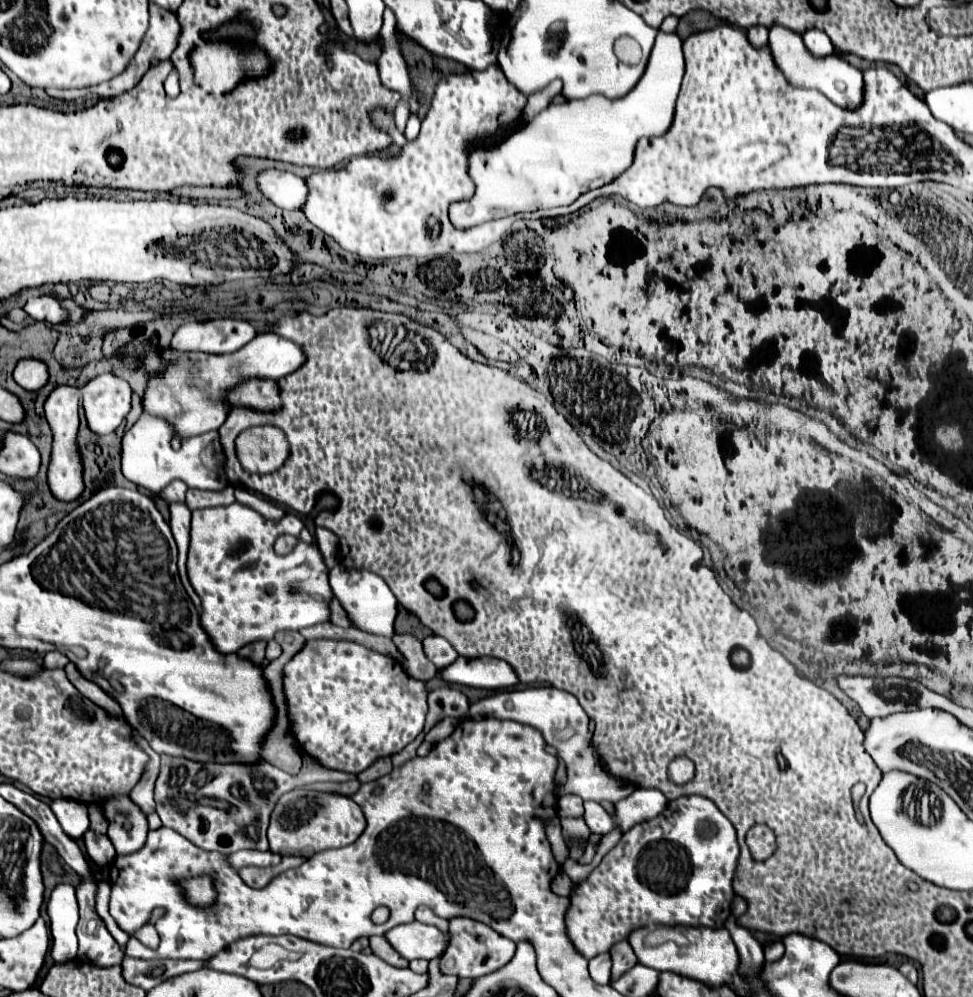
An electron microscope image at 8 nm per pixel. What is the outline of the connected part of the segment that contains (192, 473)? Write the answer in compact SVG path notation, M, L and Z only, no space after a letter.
M141 416L125 432L125 436L121 440L123 476L127 480L131 480L133 484L145 488L151 494L163 490L169 482L175 479L182 480L189 488L199 488L199 490L223 490L227 486L227 480L223 480L223 476L219 476L221 452L219 452L217 431L185 438L182 440L180 450L177 451L171 448L169 440L171 440L171 426L165 420L159 420L153 416Z

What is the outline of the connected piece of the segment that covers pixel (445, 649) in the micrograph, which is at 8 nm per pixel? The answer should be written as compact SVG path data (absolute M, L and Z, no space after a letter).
M427 636L425 640L423 640L423 650L425 650L425 654L427 654L427 658L439 668L439 670L443 670L443 668L447 668L449 664L453 664L455 660L457 660L457 652L455 652L455 648L445 640L445 638L441 638L441 636Z

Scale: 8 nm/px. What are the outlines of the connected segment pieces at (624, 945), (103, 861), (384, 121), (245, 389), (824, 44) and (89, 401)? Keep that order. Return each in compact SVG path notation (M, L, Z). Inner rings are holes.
M627 940L613 944L611 950L609 950L609 956L611 956L612 962L611 980L617 980L621 974L625 974L627 970L631 970L631 968L639 962L639 960L635 958L635 952L633 952L633 948L629 946Z
M93 830L87 832L87 836L83 836L87 852L89 852L89 860L93 862L93 866L97 868L105 868L115 860L115 850L111 848L111 840L107 840L107 836L95 834Z
M377 110L375 114L373 114L373 120L375 120L375 126L377 128L383 128L385 132L389 132L391 136L393 136L393 116L391 114L387 114L387 112L383 112L383 110Z
M251 378L229 394L233 406L251 406L255 410L273 410L283 402L283 392L275 380Z
M809 30L803 34L803 40L807 44L807 48L815 54L815 56L827 56L833 54L833 44L831 40L825 36L825 32L821 30Z
M101 374L85 384L85 416L89 430L105 436L117 430L131 410L131 386L115 374Z

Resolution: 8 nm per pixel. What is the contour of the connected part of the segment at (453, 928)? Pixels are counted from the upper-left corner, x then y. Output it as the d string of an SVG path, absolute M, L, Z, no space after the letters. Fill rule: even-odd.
M465 916L451 918L449 932L455 936L455 940L451 940L447 952L443 954L443 958L439 962L439 968L443 974L453 974L457 978L479 978L479 976L499 970L515 954L515 942L511 942L509 938L491 930L491 926L481 924L473 918L465 918Z

